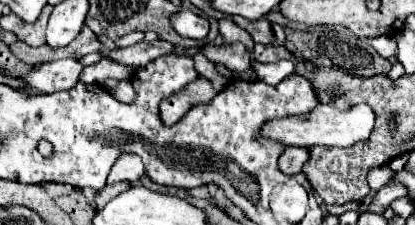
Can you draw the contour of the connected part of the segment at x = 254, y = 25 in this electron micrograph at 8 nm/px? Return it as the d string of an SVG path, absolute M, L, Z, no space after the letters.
M231 17L241 29L245 29L255 43L263 43L263 45L275 45L275 35L273 35L273 29L271 29L271 23L263 17L263 19L257 19L257 21L247 21L243 17Z

